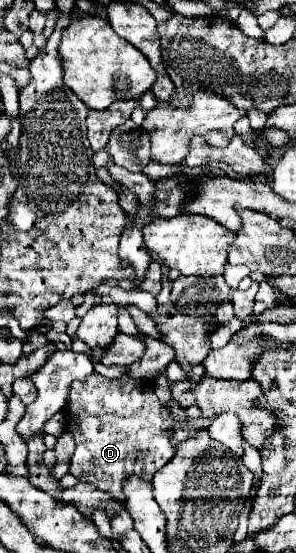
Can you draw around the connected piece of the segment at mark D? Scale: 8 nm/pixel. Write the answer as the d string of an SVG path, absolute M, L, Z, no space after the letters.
M93 372L83 382L71 384L65 418L67 430L73 432L77 444L69 472L81 482L95 484L117 502L125 502L123 482L127 478L137 476L151 482L155 472L175 456L175 446L171 444L175 420L145 380L135 380L127 374L109 380Z

